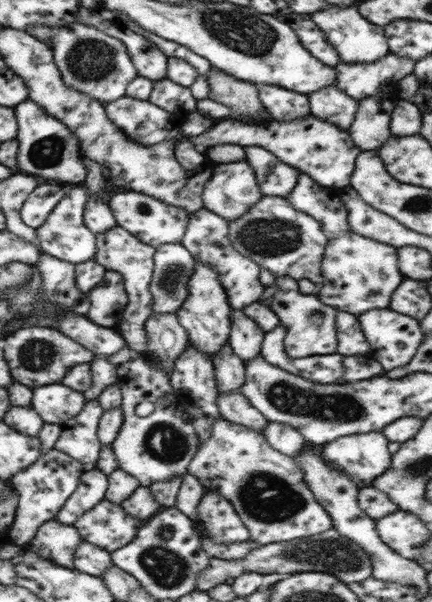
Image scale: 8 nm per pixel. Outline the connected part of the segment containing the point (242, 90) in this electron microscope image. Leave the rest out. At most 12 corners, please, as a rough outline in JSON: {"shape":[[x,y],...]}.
{"shape":[[212,66],[207,98],[230,118],[264,121],[258,86]]}

